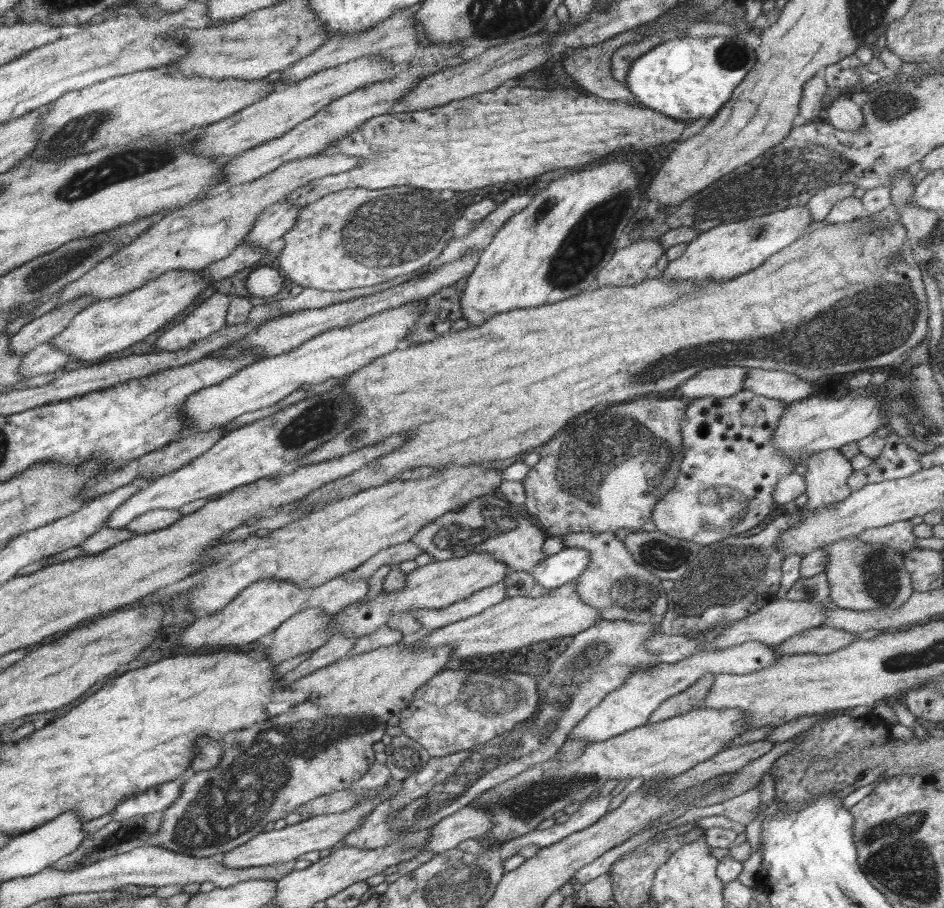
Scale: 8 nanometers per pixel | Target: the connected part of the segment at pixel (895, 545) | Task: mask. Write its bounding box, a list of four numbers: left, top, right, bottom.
[858,521,917,555]

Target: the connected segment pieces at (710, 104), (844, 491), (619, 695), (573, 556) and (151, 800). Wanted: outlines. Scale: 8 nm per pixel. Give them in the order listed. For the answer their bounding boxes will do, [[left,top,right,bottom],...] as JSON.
[[625,36,756,119],[802,448,854,510],[568,641,777,742],[530,548,589,589],[112,778,183,822]]

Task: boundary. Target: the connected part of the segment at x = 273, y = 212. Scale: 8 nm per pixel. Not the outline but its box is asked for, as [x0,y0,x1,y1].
[244,199,300,250]

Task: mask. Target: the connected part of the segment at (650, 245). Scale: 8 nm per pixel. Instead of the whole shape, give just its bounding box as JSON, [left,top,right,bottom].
[597,238,665,287]

